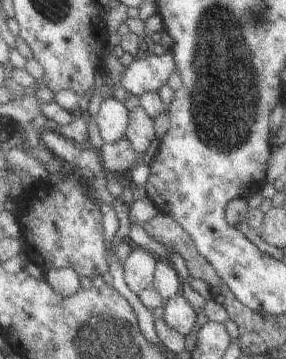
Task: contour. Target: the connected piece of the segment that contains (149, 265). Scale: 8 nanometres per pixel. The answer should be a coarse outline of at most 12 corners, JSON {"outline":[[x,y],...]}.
{"outline":[[134,247],[121,262],[132,293],[151,285],[156,260]]}

